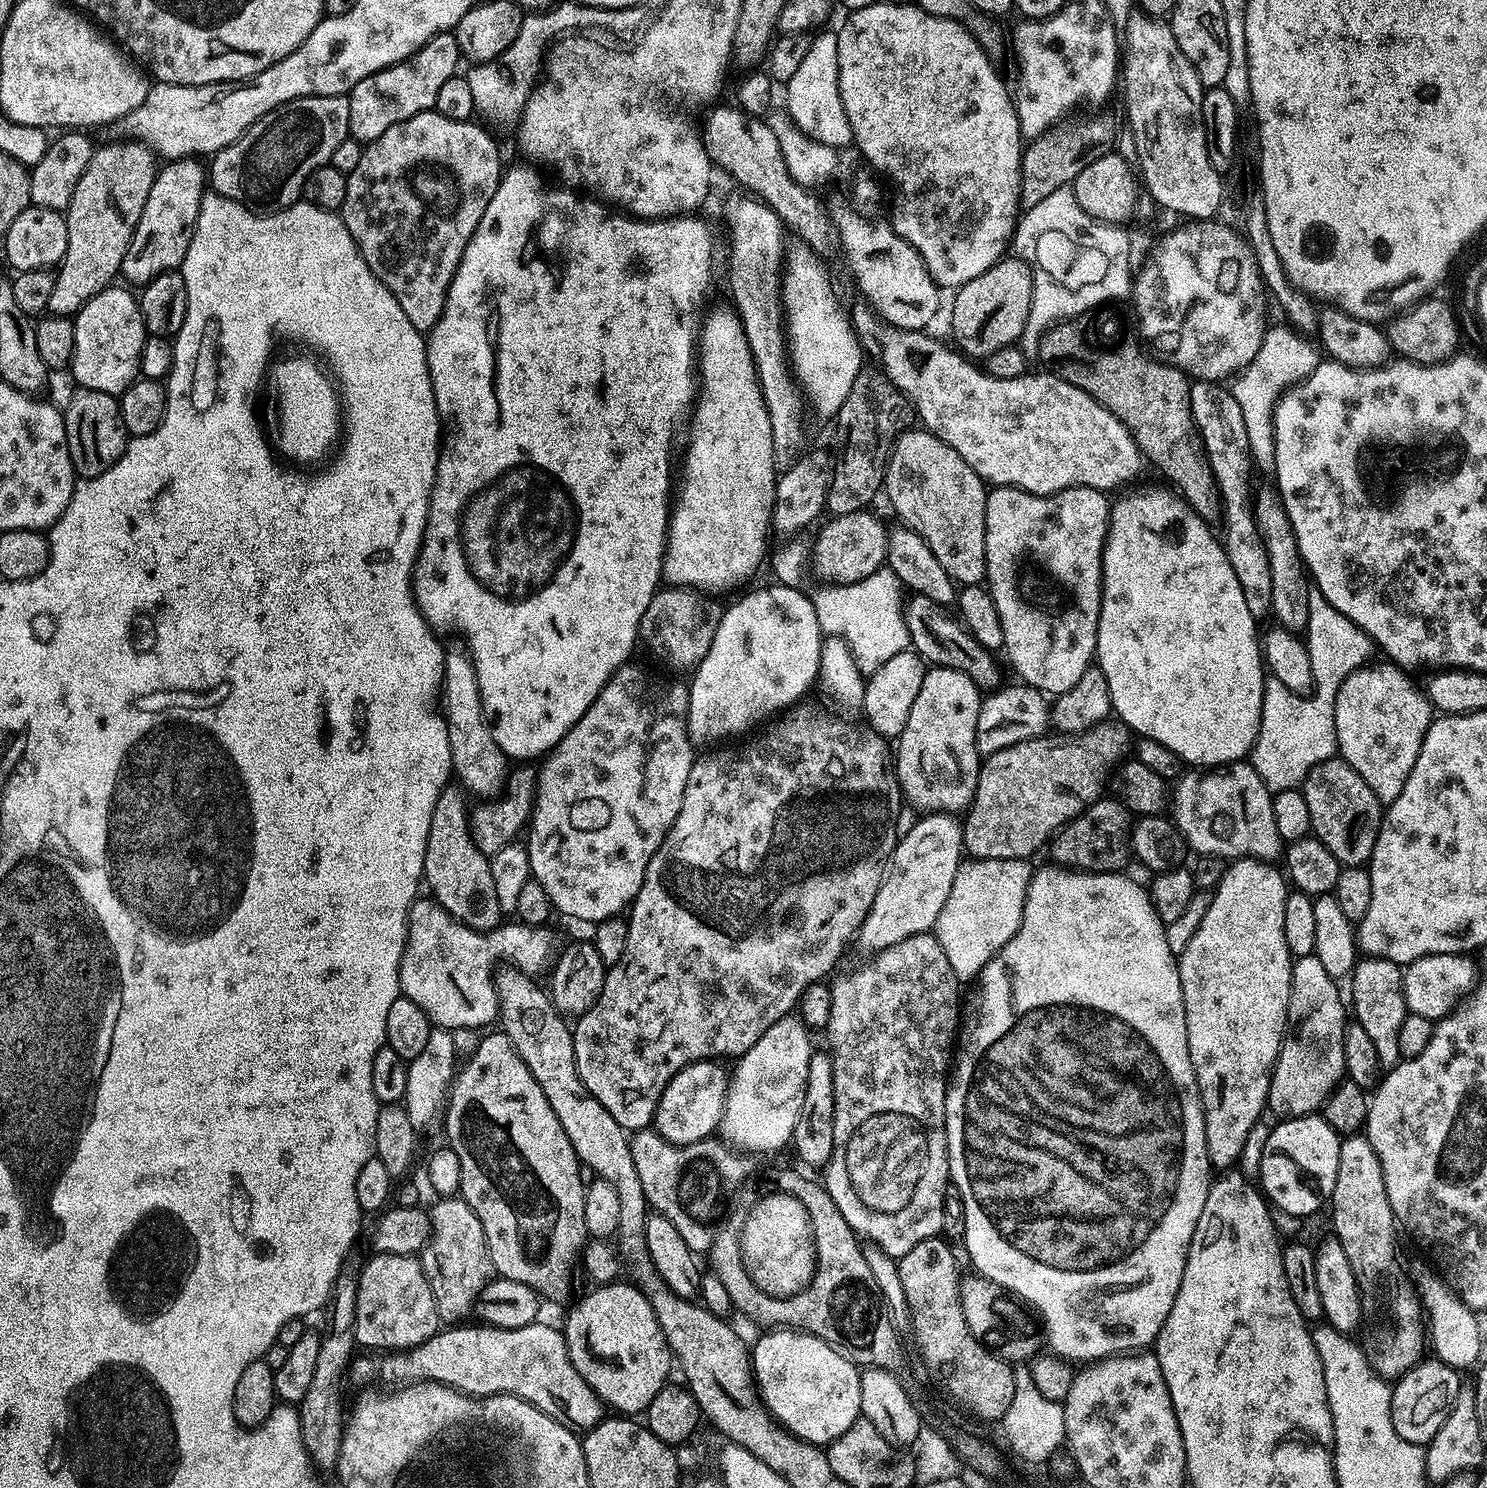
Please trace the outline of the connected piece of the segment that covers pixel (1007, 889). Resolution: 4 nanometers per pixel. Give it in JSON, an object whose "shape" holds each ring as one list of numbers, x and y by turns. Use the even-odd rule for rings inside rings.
{"shape":[[965,859,956,871,950,898,938,914,934,935,946,950,946,959,962,982,975,981,980,971,1014,938,1024,913,1024,899,1032,881,1033,865,1028,860]]}

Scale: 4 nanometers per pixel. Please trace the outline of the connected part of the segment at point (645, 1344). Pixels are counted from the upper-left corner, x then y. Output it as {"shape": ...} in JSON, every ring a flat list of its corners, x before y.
{"shape":[[620,1283,593,1287,594,1290,589,1296,582,1297,569,1310,568,1321,562,1324,562,1331,570,1362,574,1362,574,1370,582,1374,582,1378,595,1390,596,1397,617,1413,644,1414,647,1413,650,1402,654,1402,654,1394,658,1394,658,1390,662,1390,665,1384,669,1383,668,1371,674,1368,674,1357,662,1334,662,1326,658,1326,658,1318,644,1293,635,1283]]}

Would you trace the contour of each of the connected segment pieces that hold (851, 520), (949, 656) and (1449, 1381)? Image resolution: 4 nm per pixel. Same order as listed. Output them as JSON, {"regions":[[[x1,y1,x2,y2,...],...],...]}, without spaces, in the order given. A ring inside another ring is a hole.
{"regions":[[[863,510,846,514,845,516,833,515,828,525,820,532,816,540,816,556,820,559,820,568,824,571,823,579,834,584,853,584,862,578,870,578,870,574,885,567,888,559,889,529,884,529,884,524,872,513,872,510]],[[914,594,905,601,904,621,906,622,909,643,920,658,931,665,956,668,964,672,978,686,990,684,996,678,993,656,983,648,967,629,953,616,946,615,947,609,925,595]],[[1435,1358,1421,1359,1419,1364,1415,1364,1410,1371,1395,1381,1392,1389,1392,1421,1394,1430,1406,1442,1414,1442,1421,1446,1426,1446,1442,1430,1442,1422,1450,1414,1454,1402,1458,1398,1462,1381,1461,1373,1448,1364]]]}

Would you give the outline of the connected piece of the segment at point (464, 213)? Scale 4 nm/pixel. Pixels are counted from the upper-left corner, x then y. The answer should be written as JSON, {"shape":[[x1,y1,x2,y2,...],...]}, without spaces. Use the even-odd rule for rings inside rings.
{"shape":[[435,110,414,114,414,118,406,118,406,122,398,122,398,126,390,126,390,130,386,130,386,134,382,134,378,139,367,141,358,166,354,166,354,170,347,173,346,202,342,209,346,230,350,230,366,266,370,266,373,274,398,298,398,306,402,306,406,318,410,318,410,326,414,326,414,330,427,334,440,321,440,315,447,304,449,288,459,270,464,251,472,235,478,230,478,222,482,222,482,214,486,214,486,206,490,206,490,198,494,198,494,190,498,190,501,175,500,152,486,129,479,128,472,120,446,118]]}

